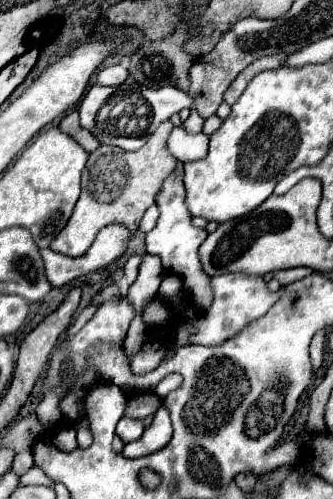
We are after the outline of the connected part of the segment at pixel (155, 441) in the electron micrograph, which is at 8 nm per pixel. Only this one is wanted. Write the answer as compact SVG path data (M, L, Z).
M162 405L156 411L156 415L154 415L150 427L144 431L144 435L138 441L124 445L122 455L124 457L144 457L148 453L162 449L170 437L172 437L172 423L170 423L168 409Z

